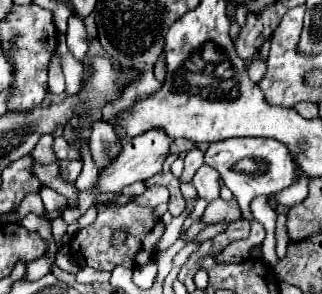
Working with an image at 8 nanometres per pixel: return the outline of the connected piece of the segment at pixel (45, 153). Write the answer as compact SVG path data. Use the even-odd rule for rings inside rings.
M52 134L43 135L31 153L33 159L43 165L56 162L57 157L52 149L53 141Z

